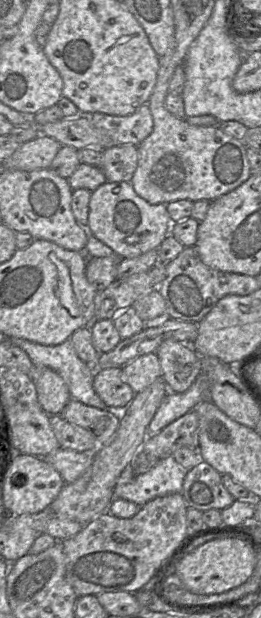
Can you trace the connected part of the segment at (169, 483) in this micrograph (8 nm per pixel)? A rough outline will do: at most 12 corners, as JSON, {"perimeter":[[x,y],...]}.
{"perimeter":[[172,457],[127,484],[114,498],[139,506],[182,493],[185,470]]}

